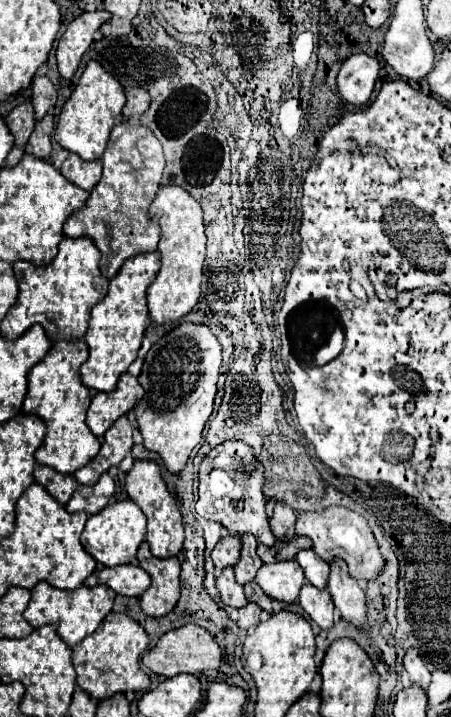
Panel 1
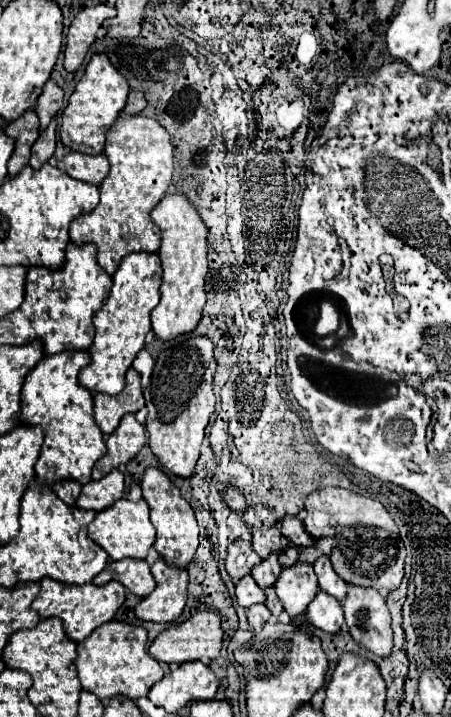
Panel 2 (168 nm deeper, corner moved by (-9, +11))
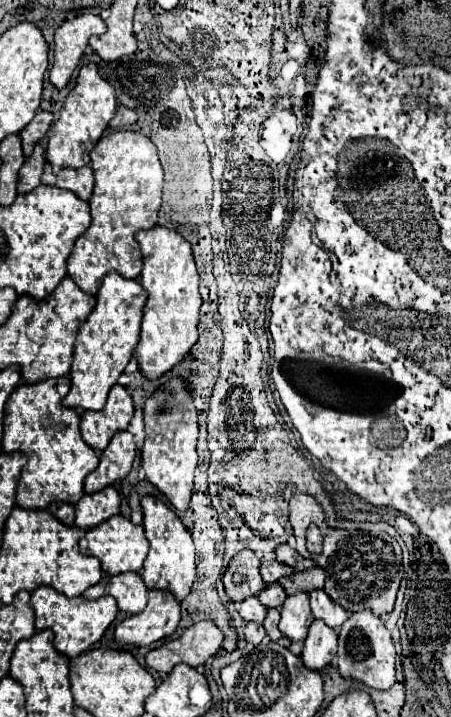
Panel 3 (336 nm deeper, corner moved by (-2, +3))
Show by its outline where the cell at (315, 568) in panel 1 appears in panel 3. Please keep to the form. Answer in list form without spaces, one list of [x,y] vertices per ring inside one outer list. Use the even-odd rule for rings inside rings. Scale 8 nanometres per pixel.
[[[313,591],[313,595],[309,595],[311,599],[311,613],[313,613],[313,619],[319,619],[323,621],[325,625],[329,625],[331,629],[337,629],[341,627],[349,613],[345,613],[345,609],[341,609],[335,601],[331,601],[325,591]]]

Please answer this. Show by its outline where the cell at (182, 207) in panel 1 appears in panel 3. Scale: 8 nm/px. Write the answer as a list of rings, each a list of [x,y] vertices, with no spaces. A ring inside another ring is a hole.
[[[153,227],[139,231],[135,237],[143,253],[143,271],[139,275],[139,283],[147,293],[147,301],[143,307],[139,343],[133,351],[133,357],[139,363],[139,371],[153,381],[181,363],[197,343],[197,321],[201,307],[199,275],[191,245],[179,233],[165,227]]]

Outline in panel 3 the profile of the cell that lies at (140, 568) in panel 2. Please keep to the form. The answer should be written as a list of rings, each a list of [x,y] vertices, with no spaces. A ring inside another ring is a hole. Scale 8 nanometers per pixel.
[[[121,573],[121,575],[103,575],[103,579],[89,587],[83,597],[85,599],[99,599],[111,595],[117,599],[121,611],[137,615],[147,605],[147,587],[141,581],[139,573]]]

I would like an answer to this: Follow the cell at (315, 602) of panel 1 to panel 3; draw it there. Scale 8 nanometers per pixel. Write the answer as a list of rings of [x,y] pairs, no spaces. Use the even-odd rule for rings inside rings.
[[[313,621],[301,653],[305,667],[321,671],[333,661],[335,653],[337,653],[337,633],[327,625],[323,625],[323,621]]]

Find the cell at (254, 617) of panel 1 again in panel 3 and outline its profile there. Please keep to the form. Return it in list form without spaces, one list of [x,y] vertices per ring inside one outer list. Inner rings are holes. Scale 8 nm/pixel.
[[[247,623],[245,625],[245,641],[253,647],[257,647],[265,639],[265,629],[261,623]]]

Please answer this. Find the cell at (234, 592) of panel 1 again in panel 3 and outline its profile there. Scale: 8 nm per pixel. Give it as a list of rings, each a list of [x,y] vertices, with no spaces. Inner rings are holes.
[[[249,597],[245,601],[239,603],[239,615],[243,617],[243,621],[255,621],[255,623],[263,623],[265,615],[267,615],[267,607],[263,607],[257,597]]]

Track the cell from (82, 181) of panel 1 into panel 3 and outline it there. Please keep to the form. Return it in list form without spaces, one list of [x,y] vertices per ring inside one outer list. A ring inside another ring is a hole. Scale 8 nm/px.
[[[91,167],[61,169],[57,173],[57,187],[73,191],[79,199],[89,201],[91,191],[93,191],[93,171],[91,171]]]

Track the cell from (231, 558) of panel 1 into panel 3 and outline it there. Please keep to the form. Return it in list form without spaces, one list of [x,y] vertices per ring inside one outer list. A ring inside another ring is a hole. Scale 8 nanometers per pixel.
[[[243,549],[229,561],[227,571],[223,573],[223,585],[231,601],[243,601],[245,597],[253,597],[265,589],[259,567],[261,561],[251,549]]]

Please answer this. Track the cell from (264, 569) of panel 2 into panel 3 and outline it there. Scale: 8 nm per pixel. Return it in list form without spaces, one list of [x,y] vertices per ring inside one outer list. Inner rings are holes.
[[[273,583],[273,585],[267,585],[265,591],[261,591],[259,595],[259,601],[265,605],[265,607],[275,607],[275,609],[281,609],[281,605],[285,603],[285,591],[281,589],[279,583]]]

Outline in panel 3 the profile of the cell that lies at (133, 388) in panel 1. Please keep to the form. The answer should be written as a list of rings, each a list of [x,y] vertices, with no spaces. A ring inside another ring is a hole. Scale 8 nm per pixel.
[[[115,385],[109,393],[105,409],[101,411],[85,411],[81,419],[81,435],[83,441],[103,451],[117,431],[125,431],[129,421],[133,419],[133,399],[125,387]]]

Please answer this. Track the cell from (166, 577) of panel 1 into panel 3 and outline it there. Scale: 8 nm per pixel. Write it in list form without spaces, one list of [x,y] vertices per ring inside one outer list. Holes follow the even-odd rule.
[[[149,591],[149,603],[143,613],[131,615],[115,629],[115,641],[121,645],[147,647],[169,637],[179,623],[179,605],[167,591]]]

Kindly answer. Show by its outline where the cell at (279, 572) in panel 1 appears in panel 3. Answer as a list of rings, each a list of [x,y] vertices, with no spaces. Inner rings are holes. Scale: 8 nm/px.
[[[297,593],[287,597],[281,609],[281,621],[279,631],[291,639],[291,643],[303,643],[305,633],[309,631],[309,625],[313,623],[311,609],[309,609],[309,595]]]

